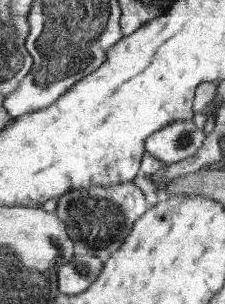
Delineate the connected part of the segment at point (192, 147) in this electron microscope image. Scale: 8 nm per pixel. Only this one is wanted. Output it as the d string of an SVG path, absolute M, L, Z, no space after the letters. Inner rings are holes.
M180 120L152 134L146 150L168 165L194 157L207 141L206 132L192 120Z

